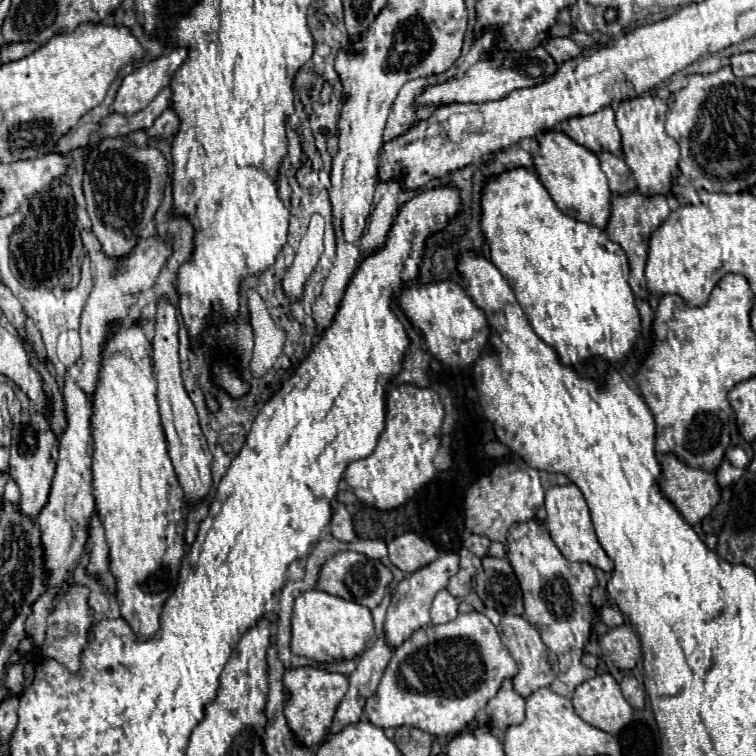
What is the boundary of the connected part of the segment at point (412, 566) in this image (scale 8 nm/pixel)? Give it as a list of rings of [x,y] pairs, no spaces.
[[[406,532],[390,540],[388,552],[390,562],[406,574],[420,570],[424,564],[430,564],[439,556],[439,550],[434,544],[414,532]]]

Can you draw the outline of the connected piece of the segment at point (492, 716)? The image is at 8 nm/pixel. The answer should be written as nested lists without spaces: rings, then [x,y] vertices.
[[[504,680],[498,694],[488,702],[486,716],[490,720],[492,732],[496,732],[500,738],[508,726],[520,724],[524,720],[524,698],[514,692],[510,680]]]

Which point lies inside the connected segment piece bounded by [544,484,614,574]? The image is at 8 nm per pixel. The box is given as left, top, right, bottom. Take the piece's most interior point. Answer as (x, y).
(568, 522)

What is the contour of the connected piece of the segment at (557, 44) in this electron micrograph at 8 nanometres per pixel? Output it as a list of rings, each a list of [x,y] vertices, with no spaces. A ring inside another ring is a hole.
[[[550,38],[544,42],[544,50],[556,60],[556,64],[562,64],[580,54],[580,48],[570,38]]]

